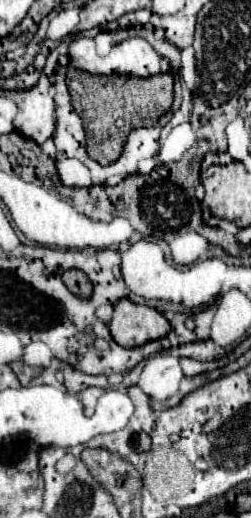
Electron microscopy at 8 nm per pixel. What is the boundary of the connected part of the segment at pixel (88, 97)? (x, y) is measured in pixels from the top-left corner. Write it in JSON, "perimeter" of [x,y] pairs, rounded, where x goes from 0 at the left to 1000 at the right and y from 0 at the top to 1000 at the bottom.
{"perimeter":[[[275,133],[267,168],[299,218],[331,230],[347,257],[347,299],[394,319],[442,319],[490,295],[506,261],[530,245],[618,241],[689,199],[689,149],[673,141],[610,149],[482,149],[482,145],[363,145],[347,137]]]}

